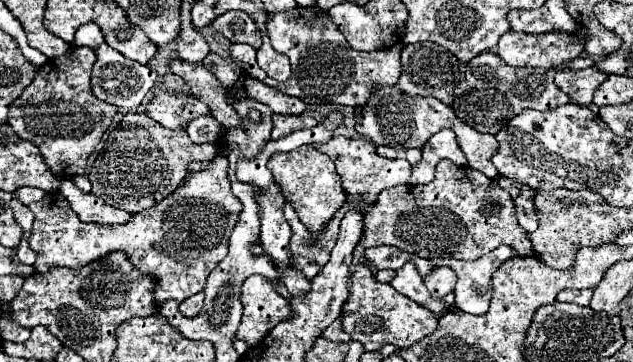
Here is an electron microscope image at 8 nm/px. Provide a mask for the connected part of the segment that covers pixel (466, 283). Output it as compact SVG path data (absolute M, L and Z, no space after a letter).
M498 246L474 262L456 258L438 258L438 266L450 266L458 274L458 284L454 288L456 308L470 314L486 314L490 304L490 276L496 272L498 264L516 256L510 246Z

